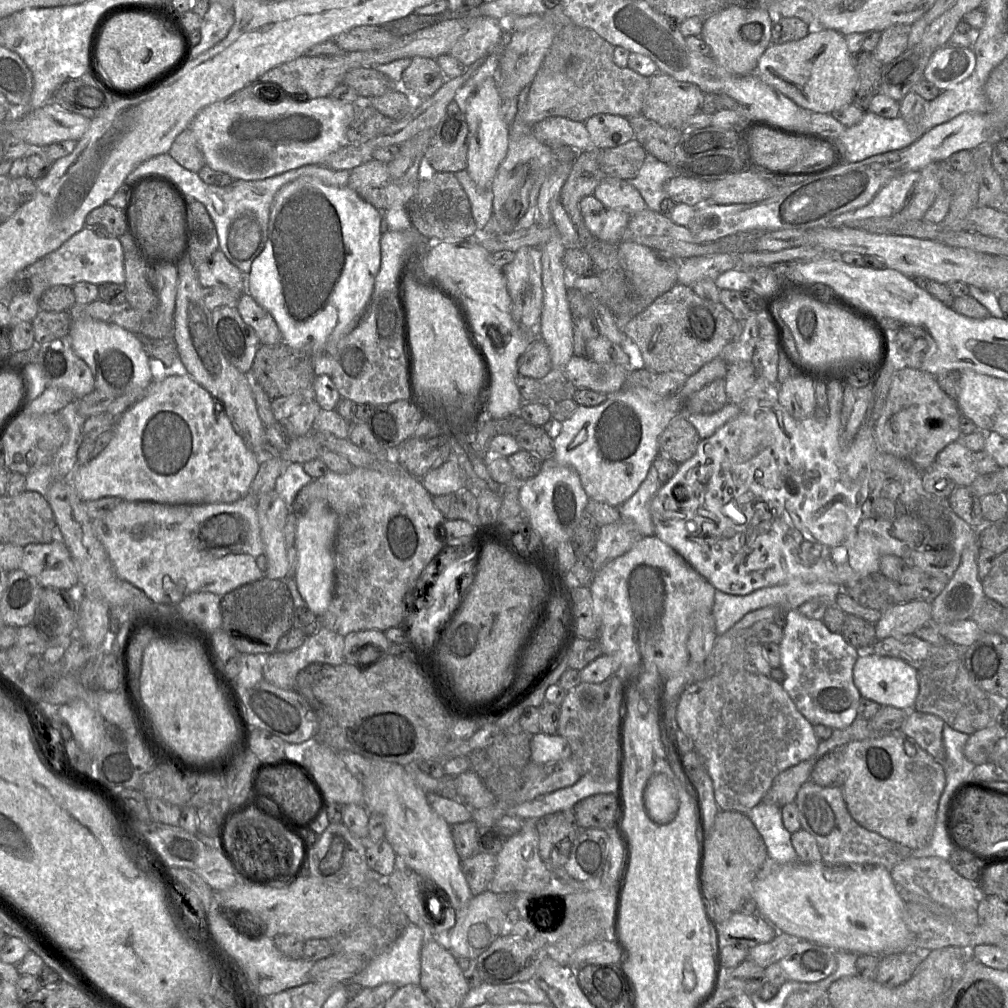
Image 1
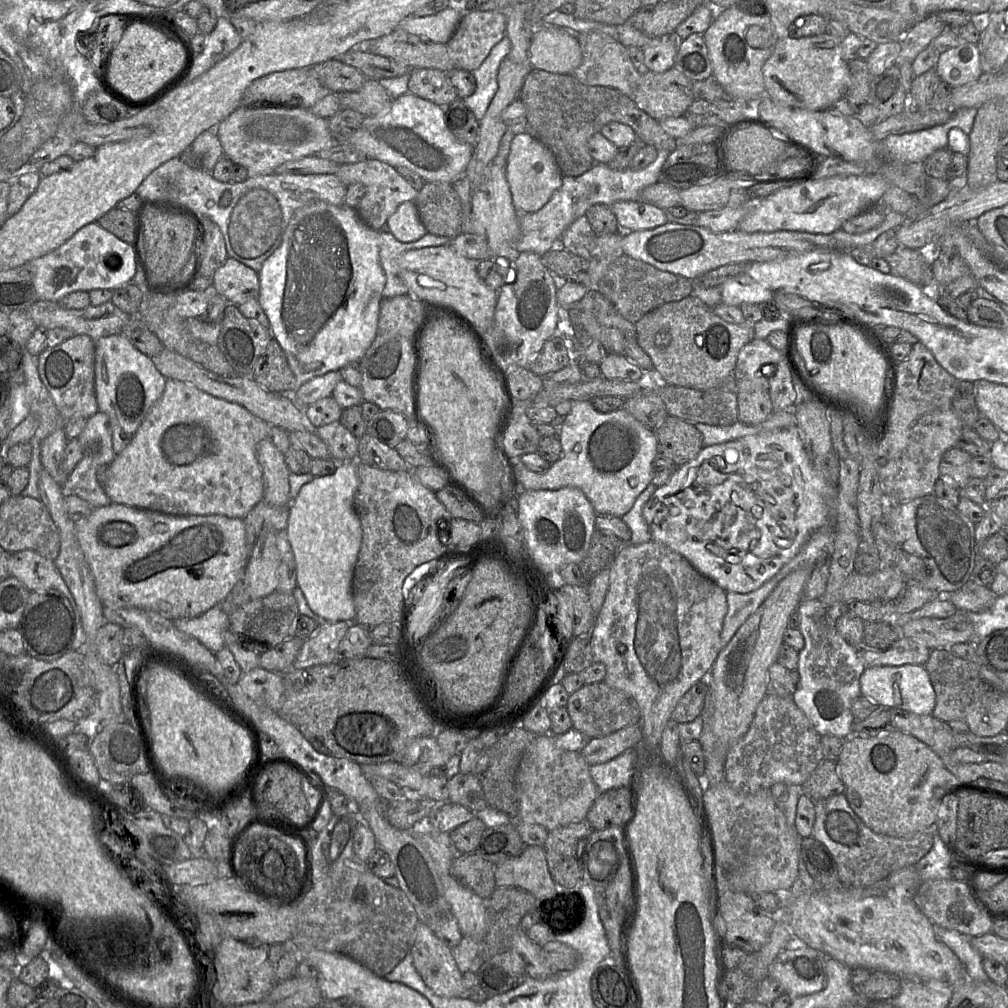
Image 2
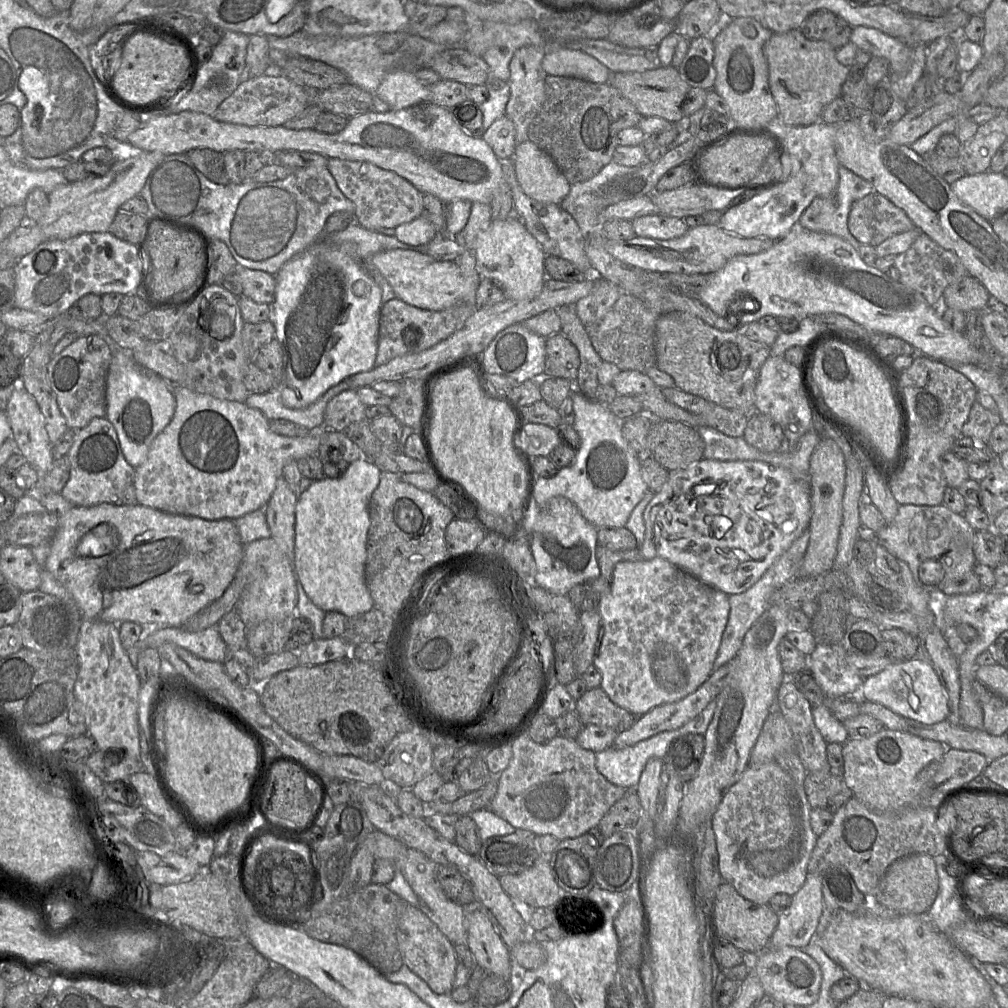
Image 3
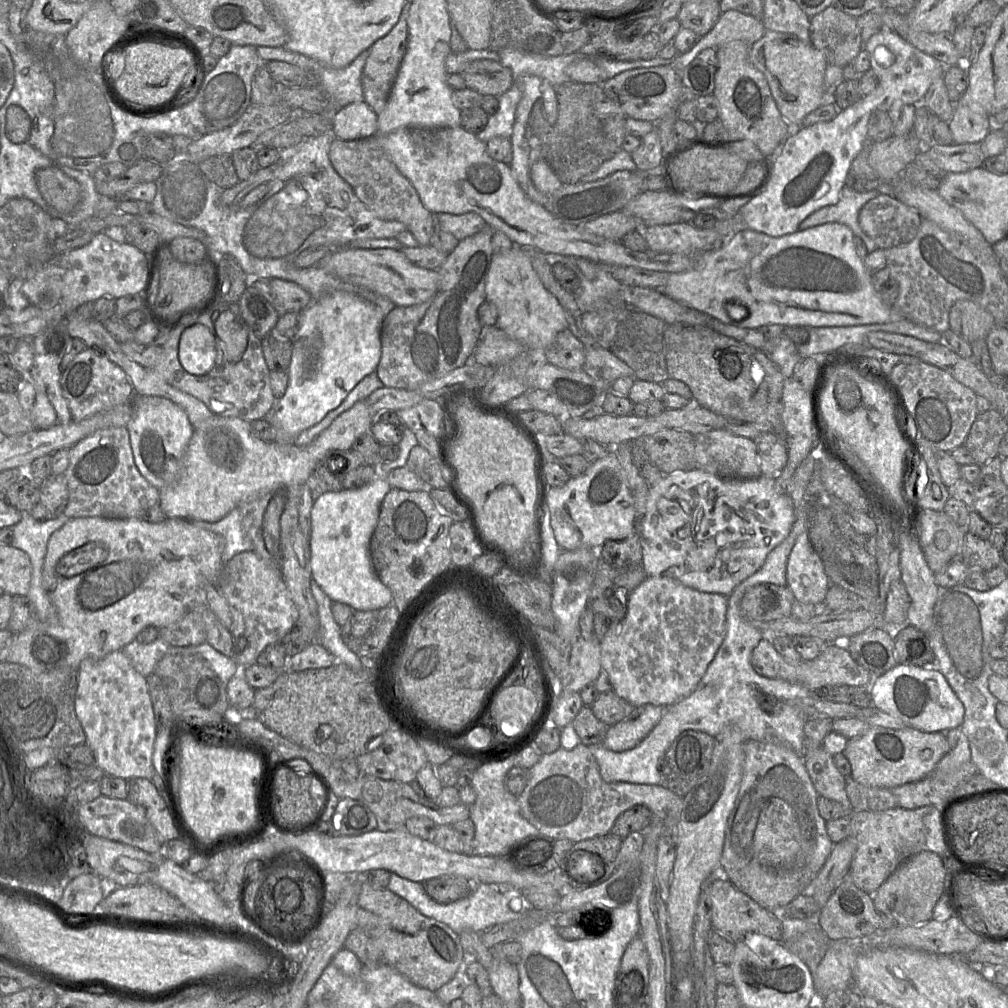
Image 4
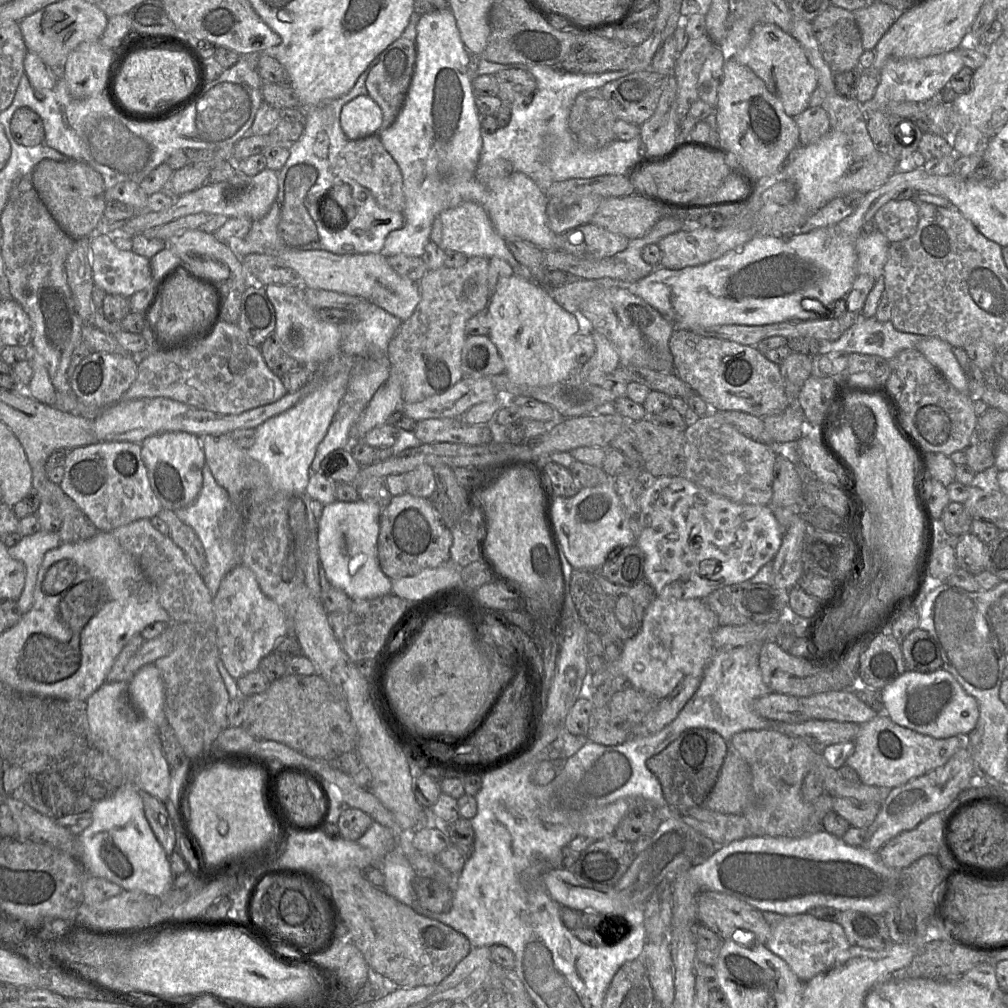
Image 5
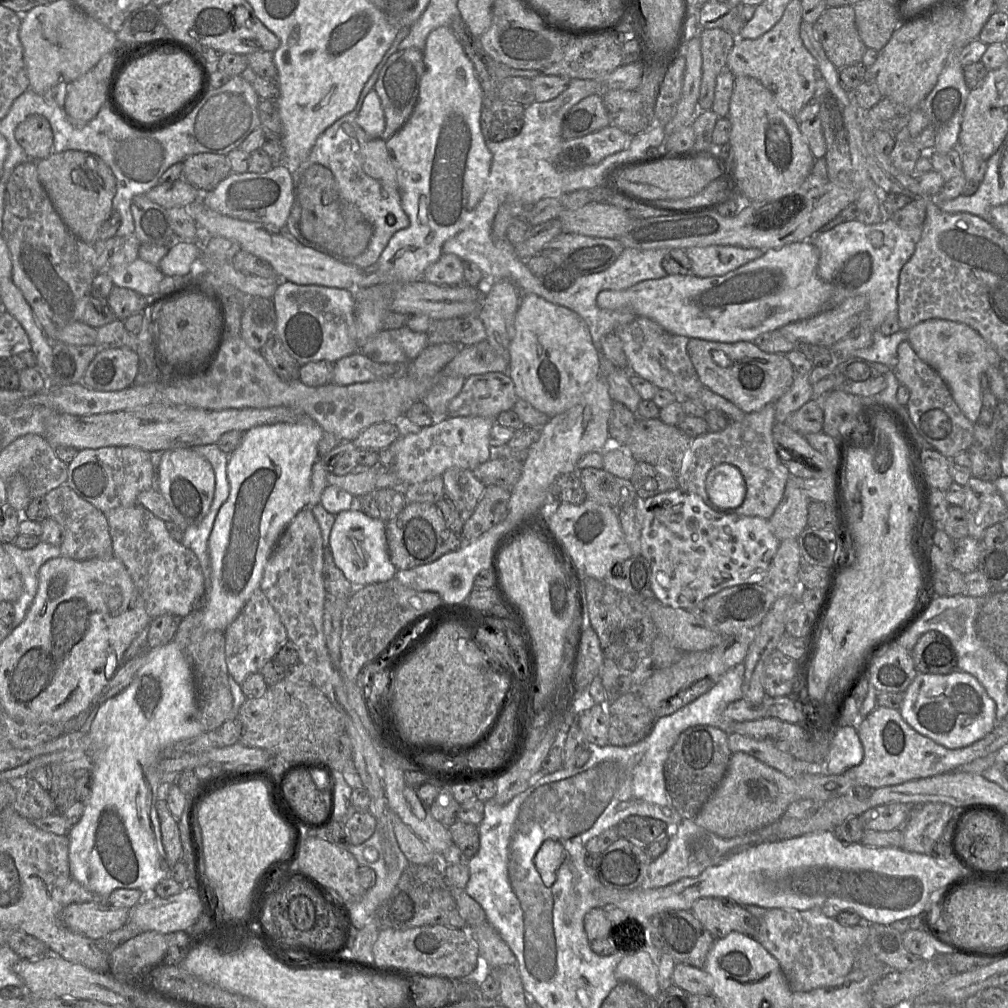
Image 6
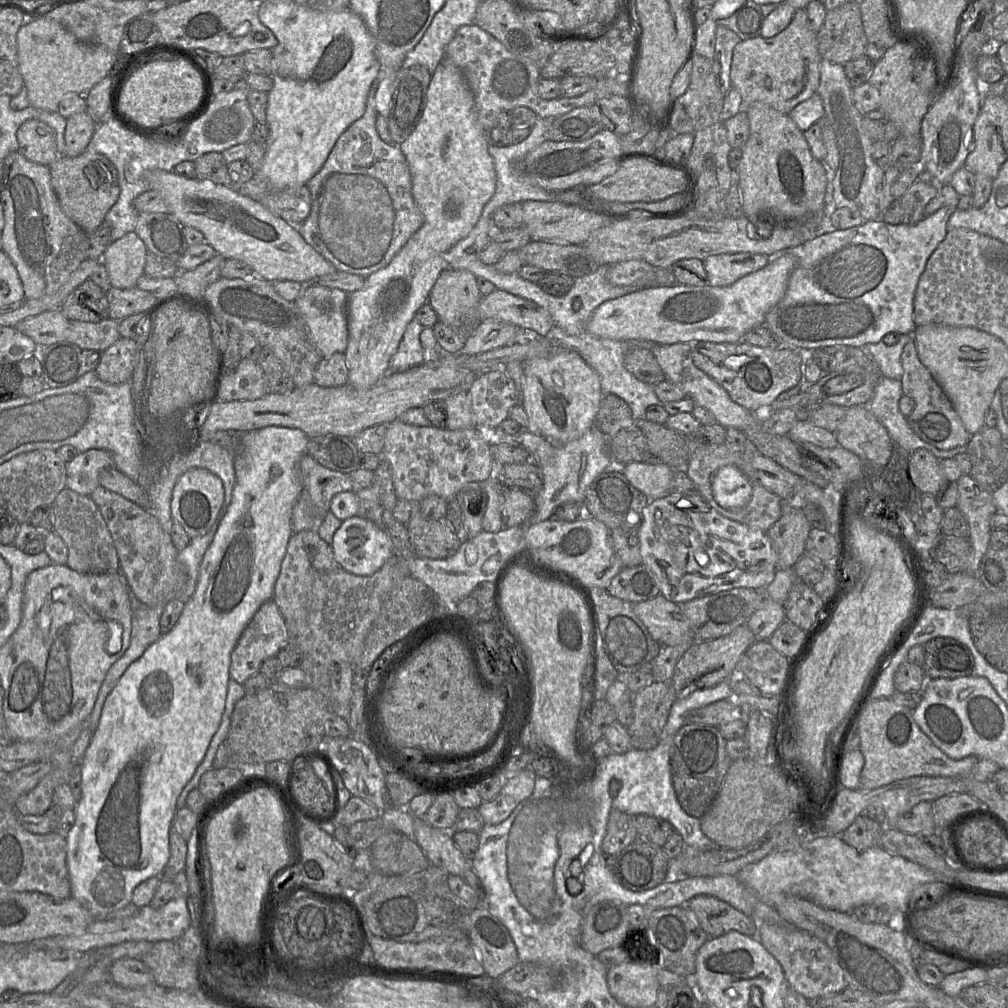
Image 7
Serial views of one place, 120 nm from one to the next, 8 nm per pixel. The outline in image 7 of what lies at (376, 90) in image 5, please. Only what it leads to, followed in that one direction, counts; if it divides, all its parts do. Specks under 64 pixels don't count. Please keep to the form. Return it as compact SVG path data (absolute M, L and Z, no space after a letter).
M422 65L401 68L392 84L388 114L391 144L400 145L415 130L423 114L431 74Z

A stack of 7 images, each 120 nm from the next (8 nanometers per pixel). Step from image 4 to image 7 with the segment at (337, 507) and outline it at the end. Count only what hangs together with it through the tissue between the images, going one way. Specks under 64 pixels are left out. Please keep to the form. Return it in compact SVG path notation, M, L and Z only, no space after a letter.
M359 515L342 521L333 537L332 549L336 561L348 572L369 576L376 573L392 554L392 538L385 528Z

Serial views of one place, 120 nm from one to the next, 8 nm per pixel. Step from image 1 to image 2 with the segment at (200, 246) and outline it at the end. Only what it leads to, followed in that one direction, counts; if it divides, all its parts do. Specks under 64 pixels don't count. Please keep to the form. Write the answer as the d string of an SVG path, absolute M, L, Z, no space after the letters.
M200 216L199 219L204 231L200 274L204 278L211 278L215 271L224 264L228 254L223 235L217 224L206 216Z

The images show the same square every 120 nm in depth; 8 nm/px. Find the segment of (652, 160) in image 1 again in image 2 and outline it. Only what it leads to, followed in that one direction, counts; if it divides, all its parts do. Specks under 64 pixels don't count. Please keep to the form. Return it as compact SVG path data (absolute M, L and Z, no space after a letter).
M666 150L657 151L656 158L648 164L645 168L640 170L632 170L629 168L615 170L608 166L608 164L595 163L593 167L586 172L586 175L581 176L581 180L587 180L588 182L599 183L600 194L589 197L590 204L585 208L587 209L595 204L603 204L608 207L618 201L626 200L638 200L642 190L658 181L661 169L669 156L669 152Z

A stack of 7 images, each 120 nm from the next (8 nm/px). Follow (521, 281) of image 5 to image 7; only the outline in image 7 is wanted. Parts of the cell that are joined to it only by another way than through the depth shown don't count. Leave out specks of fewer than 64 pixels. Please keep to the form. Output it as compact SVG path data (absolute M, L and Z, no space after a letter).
M562 350L547 358L531 358L523 362L524 387L521 406L534 430L554 445L576 440L596 425L603 391L599 375L575 350Z

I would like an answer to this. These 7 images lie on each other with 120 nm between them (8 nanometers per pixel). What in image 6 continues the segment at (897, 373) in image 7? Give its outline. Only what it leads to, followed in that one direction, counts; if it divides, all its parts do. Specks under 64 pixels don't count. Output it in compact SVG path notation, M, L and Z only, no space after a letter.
M876 329L873 331L871 344L866 348L853 351L852 357L859 357L871 363L881 363L892 370L898 362L898 345L907 338L908 333L904 330L886 336Z

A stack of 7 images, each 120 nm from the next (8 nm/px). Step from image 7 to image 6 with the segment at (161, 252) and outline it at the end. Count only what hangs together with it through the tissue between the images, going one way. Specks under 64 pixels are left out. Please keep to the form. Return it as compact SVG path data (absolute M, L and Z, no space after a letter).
M146 194L134 196L130 208L134 235L140 243L171 248L183 241L173 231L167 208L151 201Z

